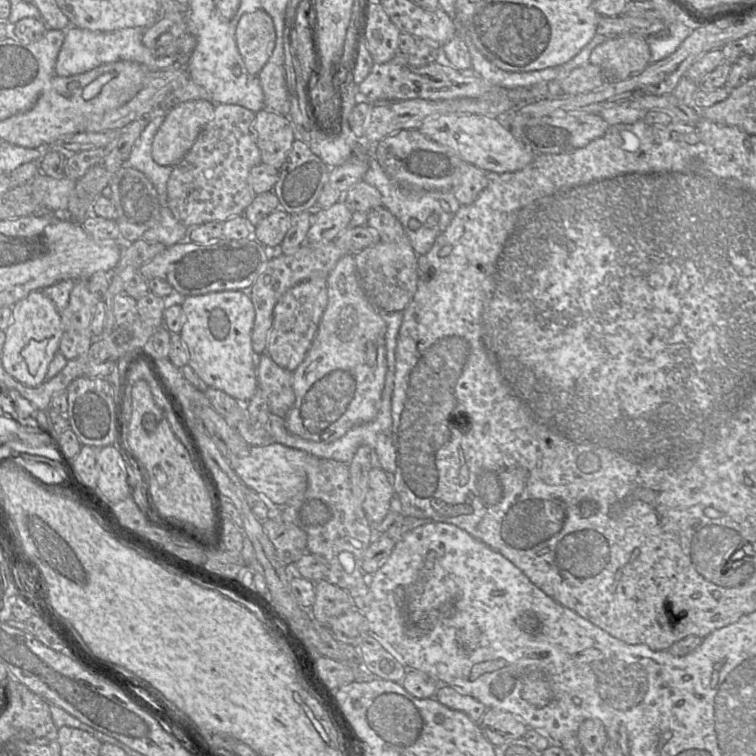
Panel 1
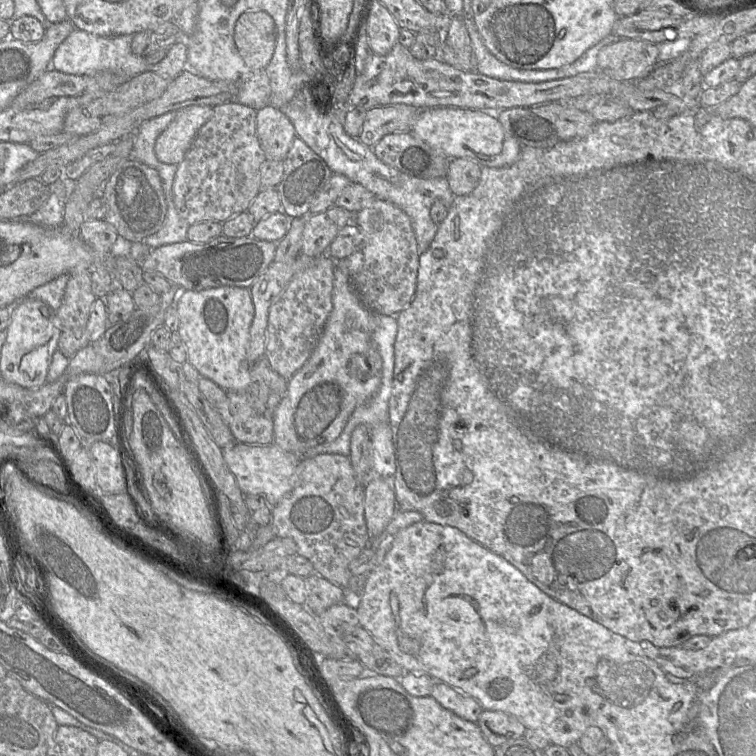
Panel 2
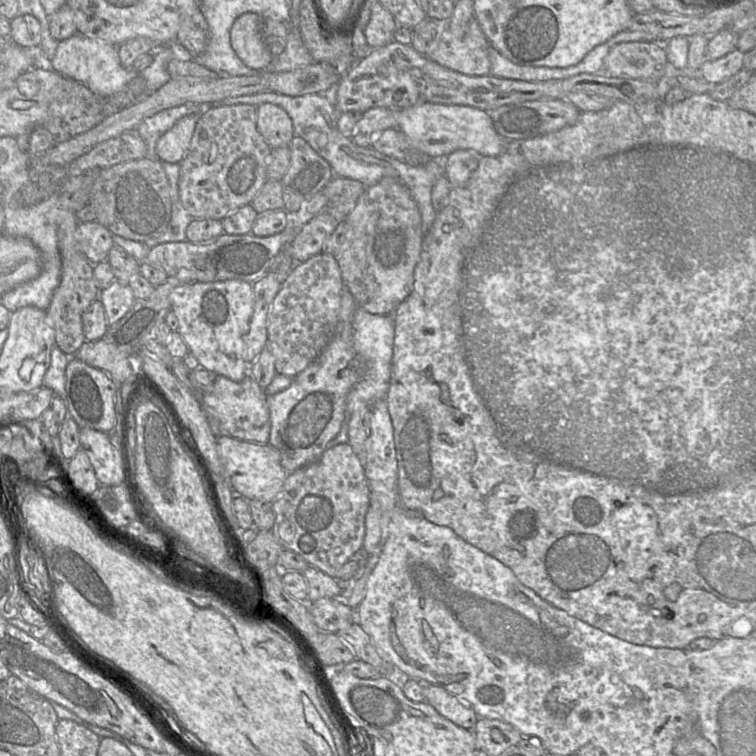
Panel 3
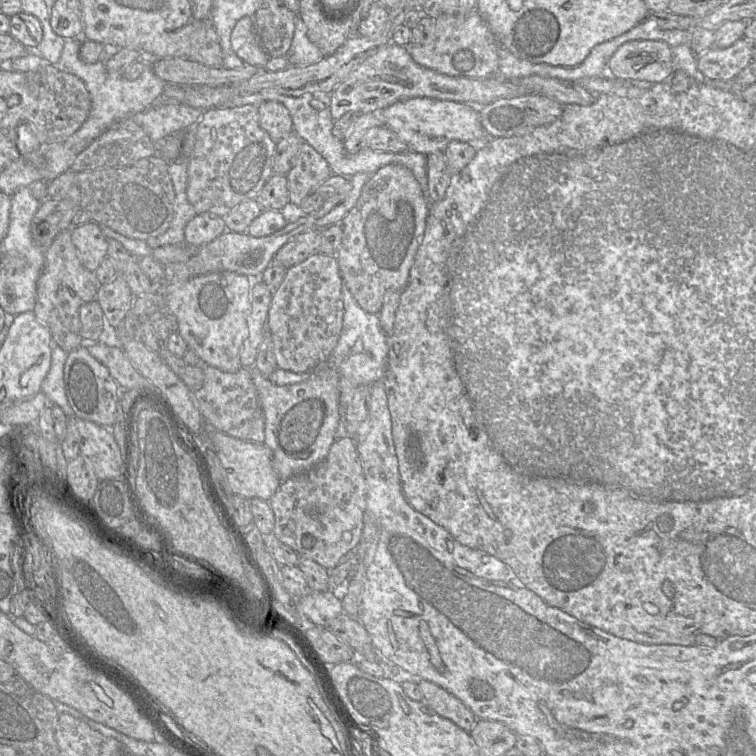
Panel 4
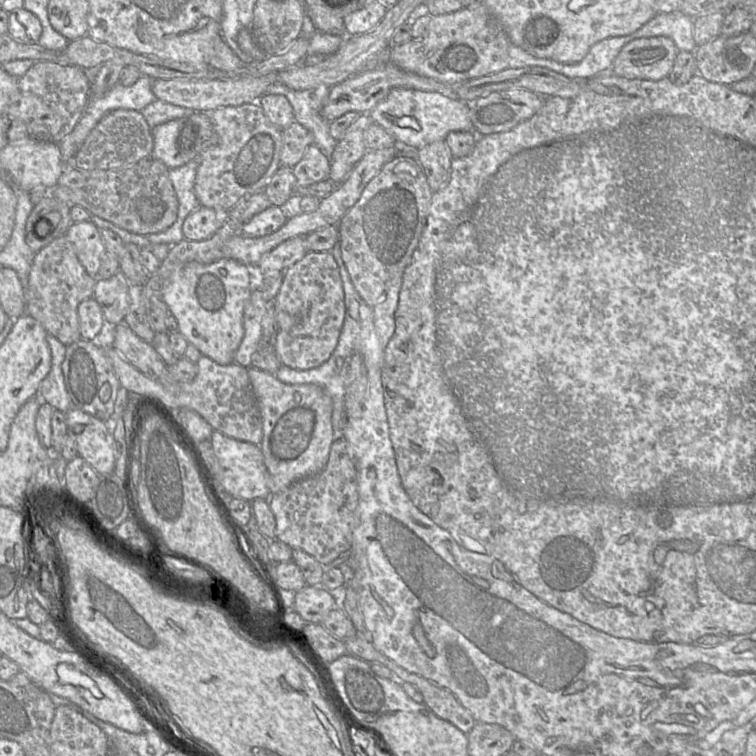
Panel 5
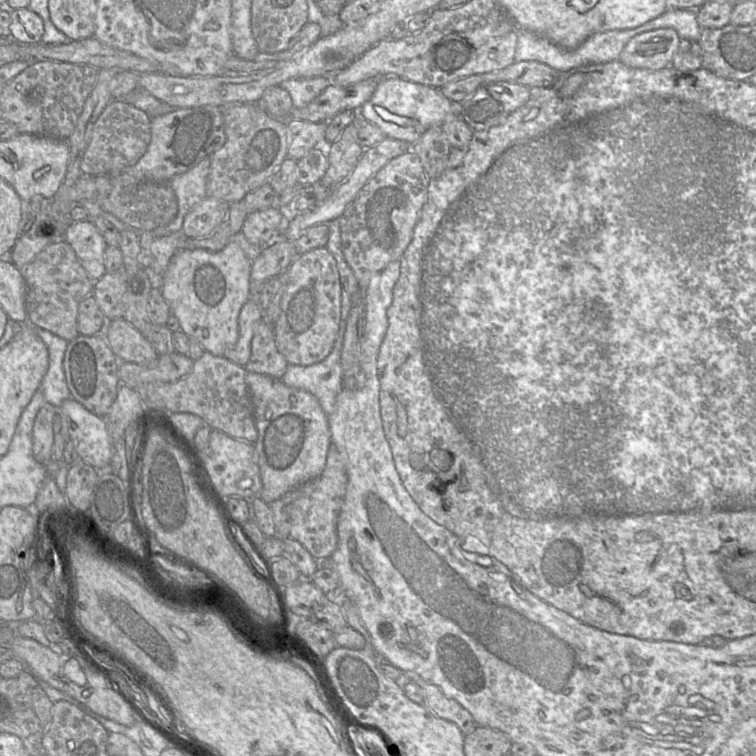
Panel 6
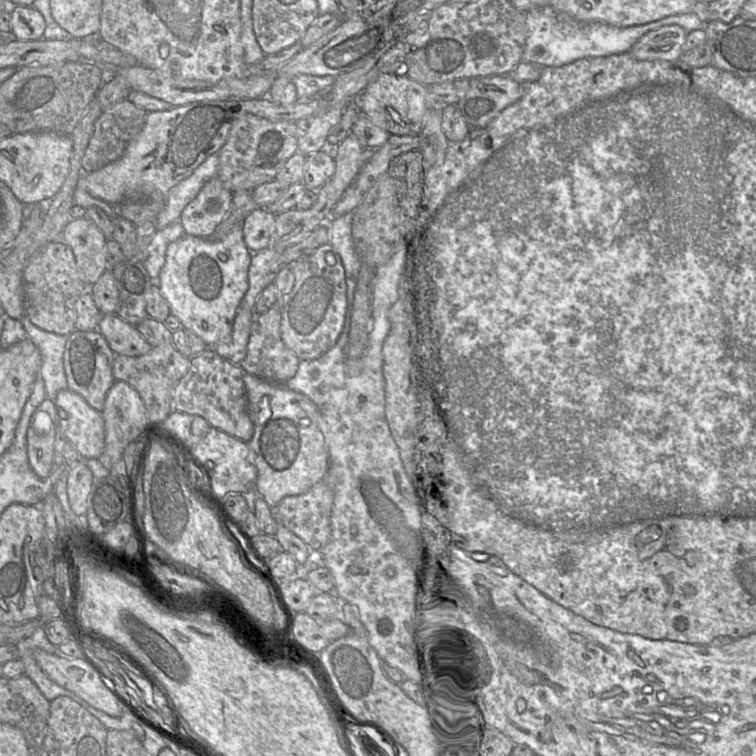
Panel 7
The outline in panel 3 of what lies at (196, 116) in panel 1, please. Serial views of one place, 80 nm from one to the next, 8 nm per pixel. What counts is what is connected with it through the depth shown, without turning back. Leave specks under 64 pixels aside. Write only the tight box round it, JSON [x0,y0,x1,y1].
[156,114,200,163]

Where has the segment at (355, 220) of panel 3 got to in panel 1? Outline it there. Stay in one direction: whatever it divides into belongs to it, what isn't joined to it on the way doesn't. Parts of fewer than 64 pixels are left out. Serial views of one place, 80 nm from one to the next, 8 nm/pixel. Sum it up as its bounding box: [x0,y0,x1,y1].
[354,206,418,314]

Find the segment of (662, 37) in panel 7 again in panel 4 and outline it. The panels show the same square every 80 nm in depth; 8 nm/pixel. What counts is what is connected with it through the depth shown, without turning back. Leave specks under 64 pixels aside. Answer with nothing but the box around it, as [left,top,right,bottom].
[606,40,674,84]

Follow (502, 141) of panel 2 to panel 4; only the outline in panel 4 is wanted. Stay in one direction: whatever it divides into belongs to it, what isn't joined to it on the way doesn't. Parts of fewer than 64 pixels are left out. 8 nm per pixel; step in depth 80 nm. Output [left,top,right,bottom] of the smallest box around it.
[381,97,488,156]

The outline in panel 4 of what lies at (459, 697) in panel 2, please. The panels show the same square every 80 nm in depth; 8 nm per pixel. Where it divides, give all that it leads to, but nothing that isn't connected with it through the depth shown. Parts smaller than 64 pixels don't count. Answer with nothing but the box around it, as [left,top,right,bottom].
[417,680,477,733]

